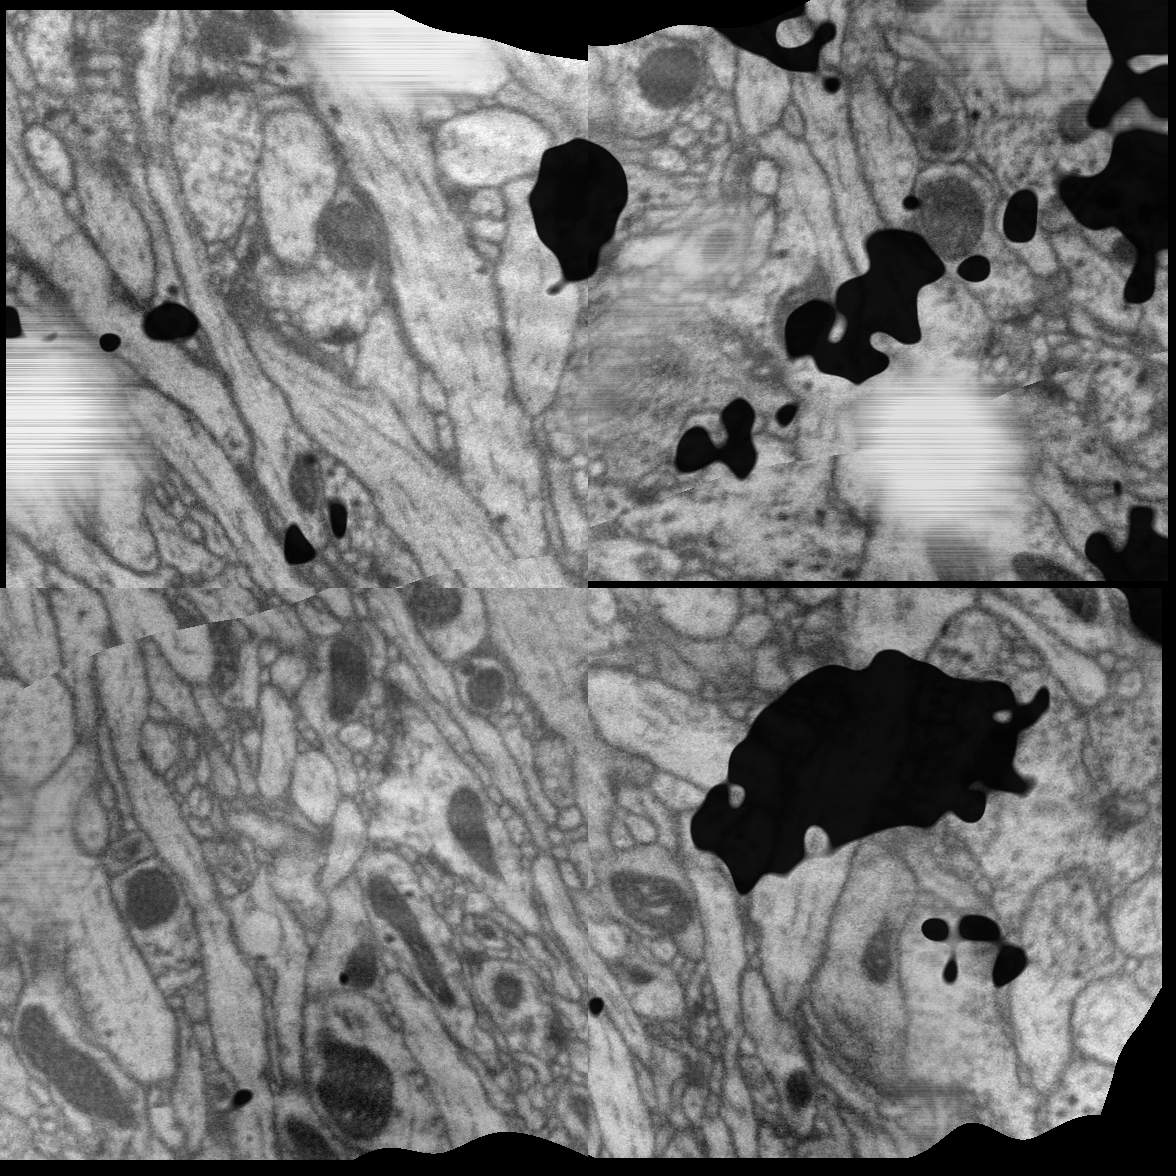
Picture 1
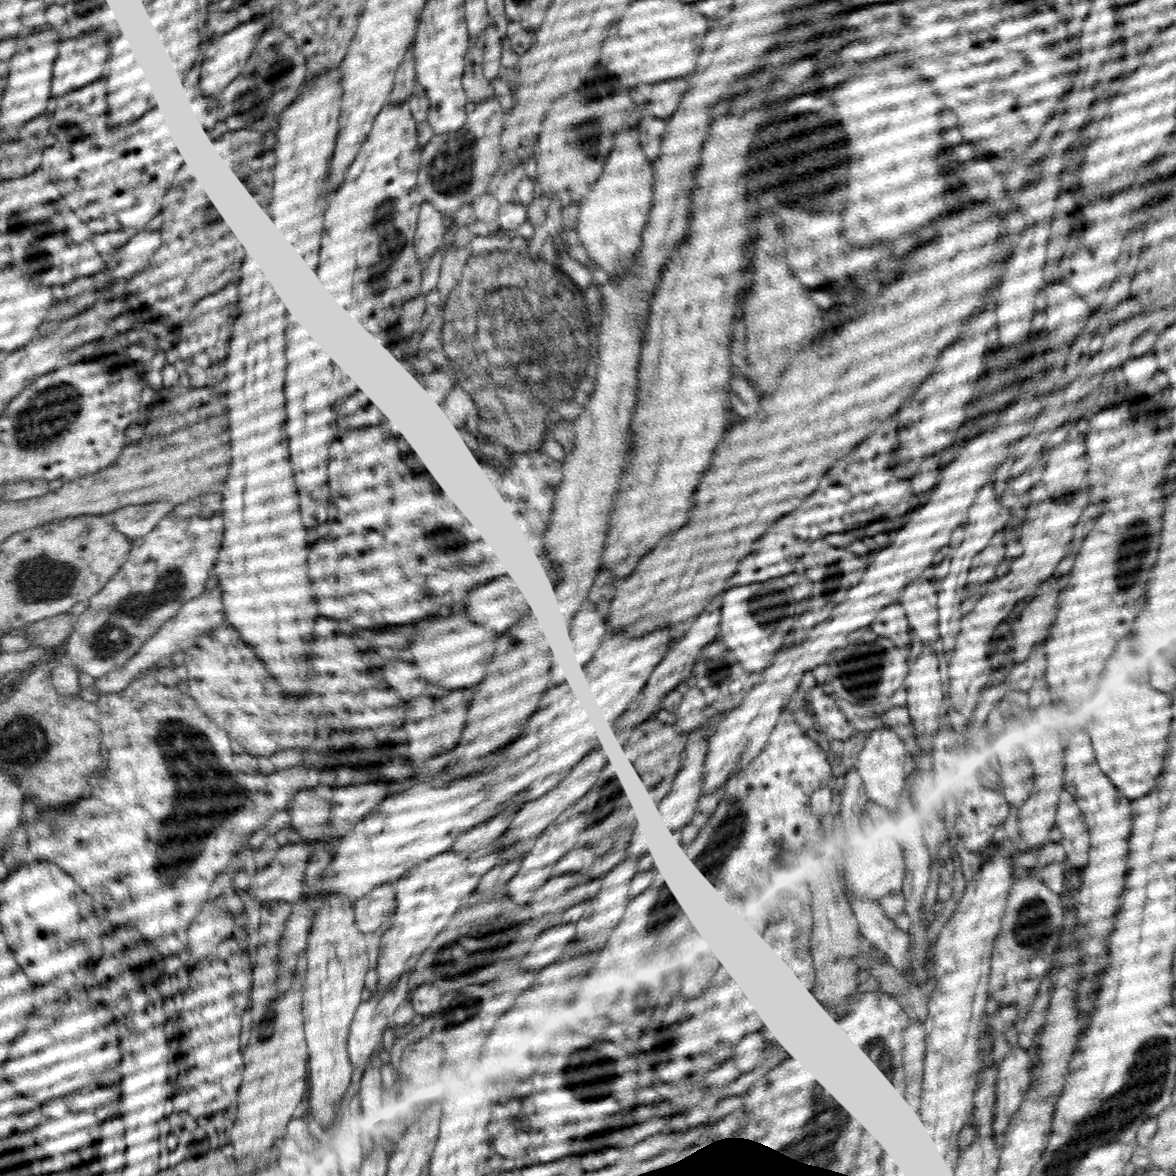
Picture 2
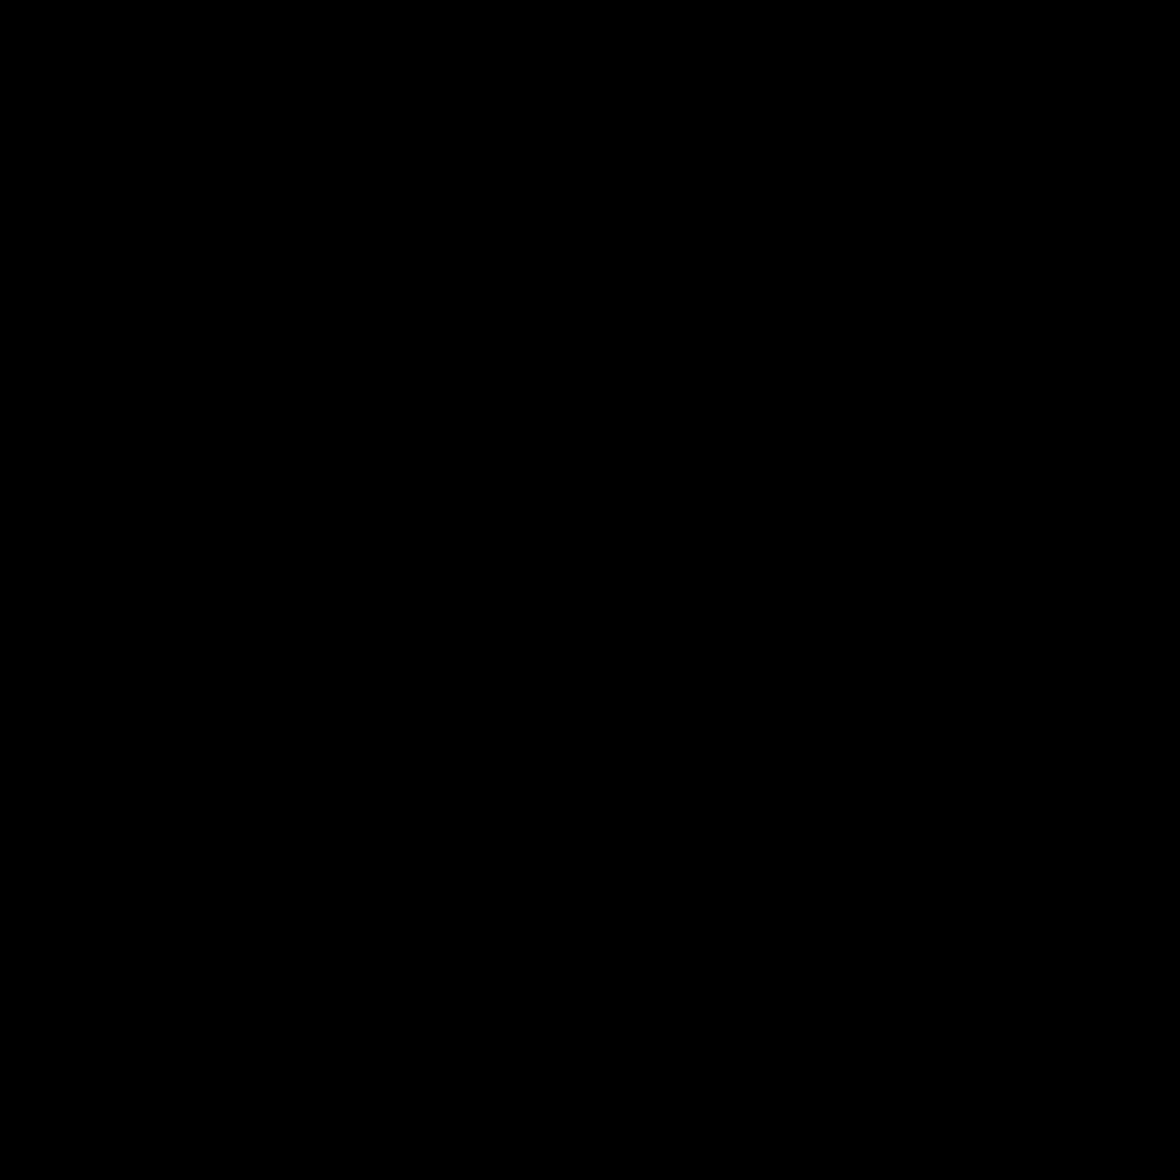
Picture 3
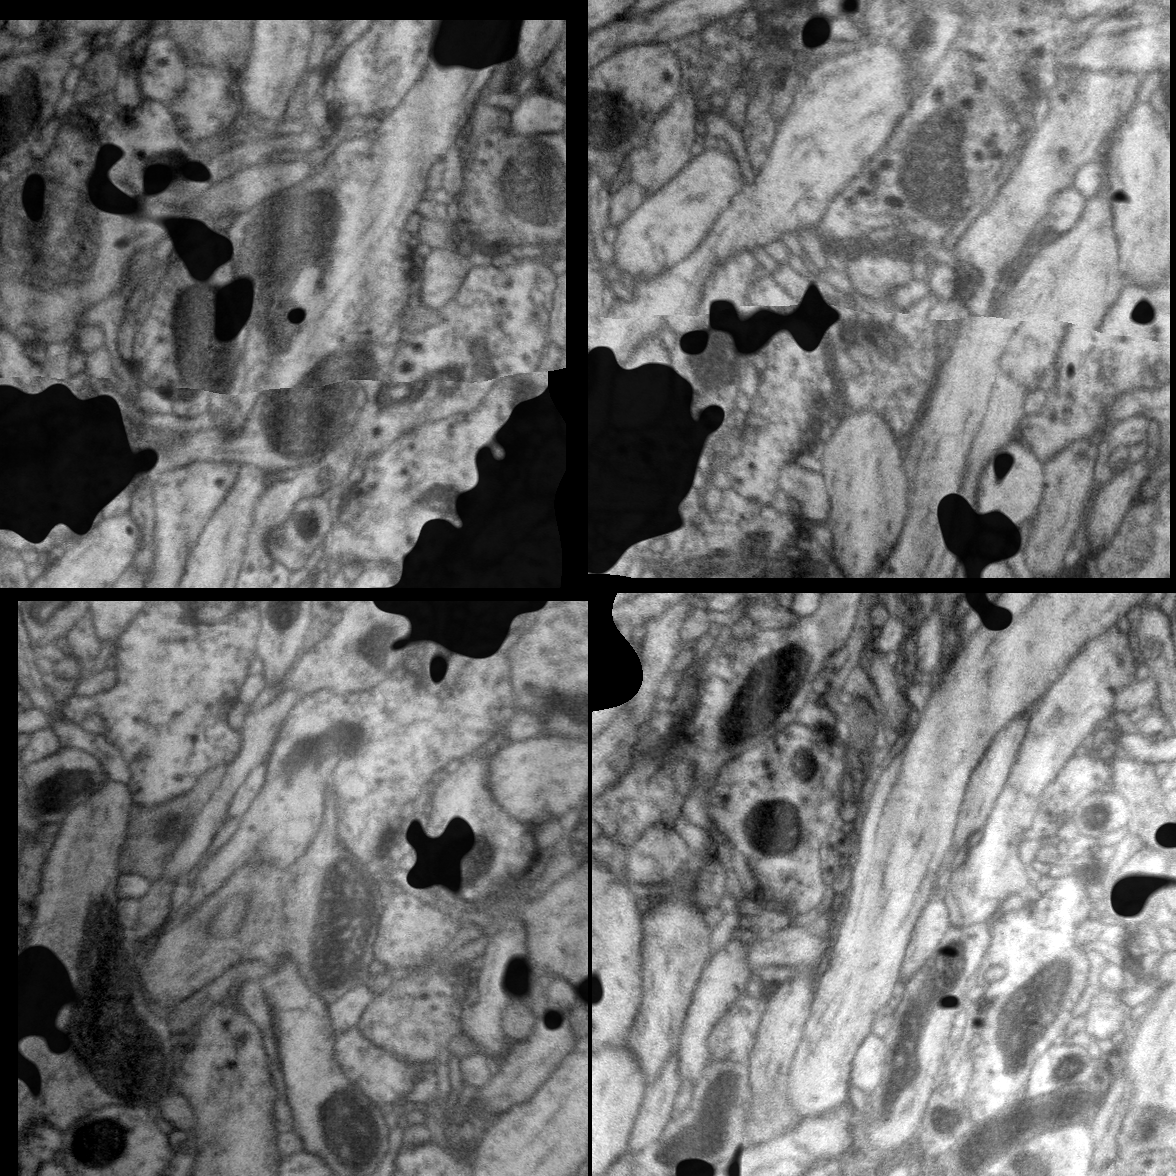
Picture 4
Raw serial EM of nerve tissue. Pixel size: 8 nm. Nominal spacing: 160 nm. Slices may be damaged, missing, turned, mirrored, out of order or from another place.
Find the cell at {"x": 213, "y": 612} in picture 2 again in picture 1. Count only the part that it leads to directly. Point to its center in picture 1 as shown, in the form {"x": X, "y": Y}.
{"x": 1089, "y": 684}

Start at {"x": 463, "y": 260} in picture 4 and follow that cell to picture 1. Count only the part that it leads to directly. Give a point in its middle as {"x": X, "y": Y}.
{"x": 953, "y": 224}

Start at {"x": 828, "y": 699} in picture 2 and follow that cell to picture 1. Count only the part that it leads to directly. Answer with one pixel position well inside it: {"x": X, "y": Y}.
{"x": 357, "y": 737}

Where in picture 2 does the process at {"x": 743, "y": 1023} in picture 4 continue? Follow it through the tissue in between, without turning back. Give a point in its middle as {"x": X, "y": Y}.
{"x": 1013, "y": 768}

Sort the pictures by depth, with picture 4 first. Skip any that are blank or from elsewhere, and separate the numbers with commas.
4, 1, 2

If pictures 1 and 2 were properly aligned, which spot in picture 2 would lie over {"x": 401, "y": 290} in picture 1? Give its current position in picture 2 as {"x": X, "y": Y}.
{"x": 751, "y": 215}

